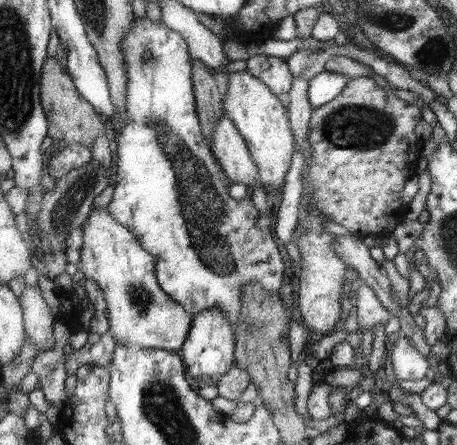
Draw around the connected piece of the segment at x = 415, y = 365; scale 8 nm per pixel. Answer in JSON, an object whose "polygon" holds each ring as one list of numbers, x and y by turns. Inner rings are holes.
{"polygon":[[401,336,392,348,392,368,397,380,422,380,426,376,426,354,422,356,412,343,409,338]]}

